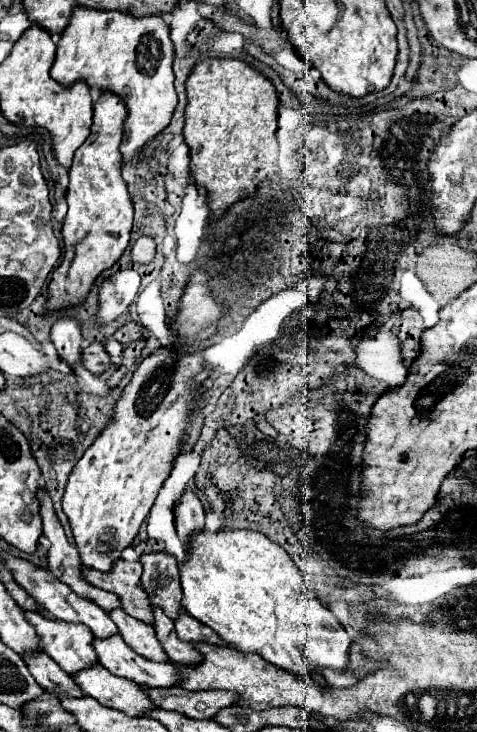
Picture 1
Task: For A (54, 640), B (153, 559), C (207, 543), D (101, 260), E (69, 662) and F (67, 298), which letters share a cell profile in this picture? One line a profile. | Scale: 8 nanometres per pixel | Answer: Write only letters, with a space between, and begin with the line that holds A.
A E
B
C
D F

